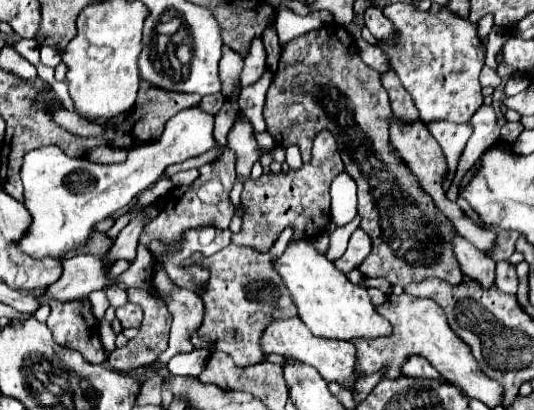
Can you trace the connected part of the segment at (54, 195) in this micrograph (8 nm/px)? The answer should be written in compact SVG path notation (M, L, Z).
M189 107L165 123L161 141L157 139L133 147L123 163L99 165L89 159L73 159L57 145L31 149L23 159L21 179L25 187L25 207L33 215L33 223L19 243L19 249L33 259L41 259L47 255L61 257L61 253L81 247L97 221L113 217L129 207L141 191L159 181L165 167L197 157L215 145L213 115L205 113L201 107Z

